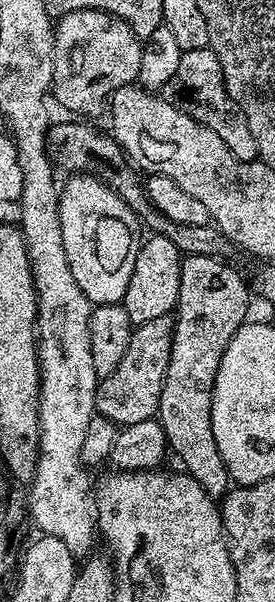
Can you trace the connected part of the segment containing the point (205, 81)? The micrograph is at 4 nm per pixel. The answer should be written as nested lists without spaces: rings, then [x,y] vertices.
[[[186,49],[181,52],[178,71],[174,71],[174,79],[170,86],[170,97],[199,125],[210,127],[210,131],[217,133],[222,143],[230,147],[230,151],[239,161],[257,160],[254,135],[250,135],[250,123],[246,123],[234,99],[230,99],[222,75],[222,63],[218,63],[218,55],[214,55],[212,49]]]

